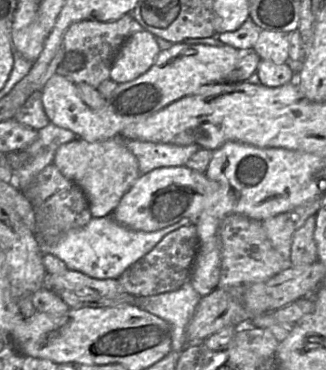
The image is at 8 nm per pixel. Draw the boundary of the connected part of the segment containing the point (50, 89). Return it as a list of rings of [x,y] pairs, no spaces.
[[[174,44],[161,50],[151,68],[136,79],[118,84],[100,109],[91,109],[81,99],[77,85],[54,74],[41,89],[42,104],[49,121],[70,130],[89,142],[119,136],[128,125],[145,119],[171,103],[190,95],[200,94],[213,84],[226,83],[226,78],[240,59],[238,50],[229,46]]]

